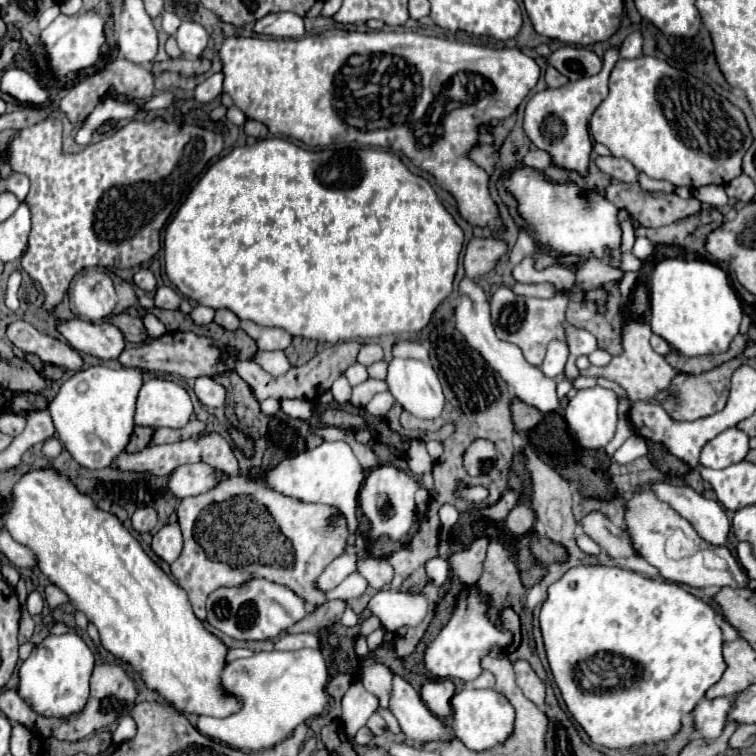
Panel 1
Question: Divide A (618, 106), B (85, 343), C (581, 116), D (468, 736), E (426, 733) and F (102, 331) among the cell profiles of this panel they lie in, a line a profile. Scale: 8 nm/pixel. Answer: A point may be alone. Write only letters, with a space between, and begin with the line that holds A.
A
B F
C
D
E

